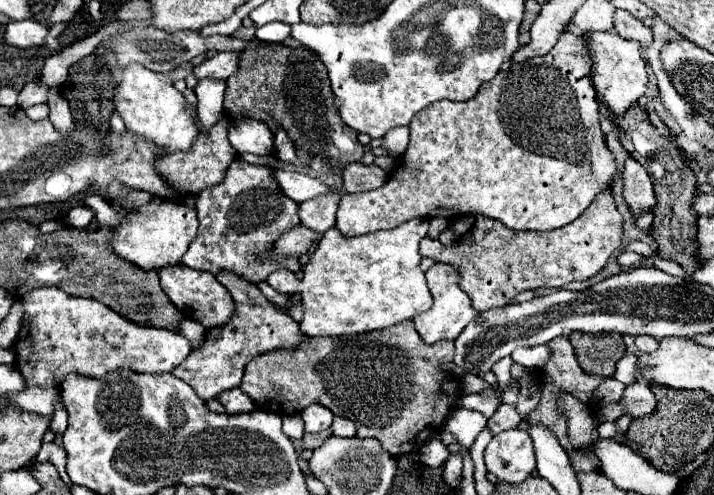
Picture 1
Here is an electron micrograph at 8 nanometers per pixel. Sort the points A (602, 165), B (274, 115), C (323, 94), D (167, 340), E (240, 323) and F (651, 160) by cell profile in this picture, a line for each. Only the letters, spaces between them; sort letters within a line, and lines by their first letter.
A
B C
D
E
F

